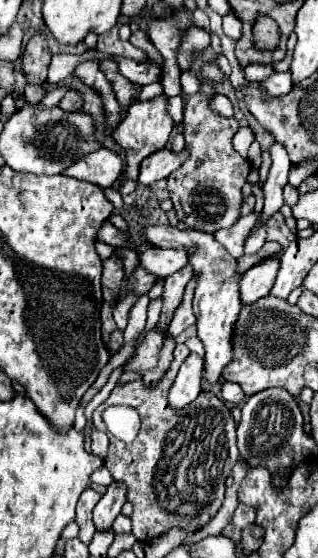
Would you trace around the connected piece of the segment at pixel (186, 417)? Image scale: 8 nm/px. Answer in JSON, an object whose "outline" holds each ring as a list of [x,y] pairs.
{"outline":[[[177,344],[174,362],[156,388],[144,388],[142,380],[116,384],[108,400],[100,404],[92,416],[94,426],[108,432],[102,420],[102,412],[108,406],[126,404],[140,414],[142,428],[132,444],[126,444],[108,432],[110,452],[104,460],[112,478],[128,486],[128,502],[134,506],[132,534],[140,542],[148,542],[172,526],[184,530],[204,526],[220,510],[224,502],[226,478],[230,476],[232,466],[240,460],[236,448],[236,422],[222,398],[214,392],[200,392],[200,396],[188,404],[188,408],[180,408],[180,412],[168,404],[168,388],[189,354],[185,344]]]}

